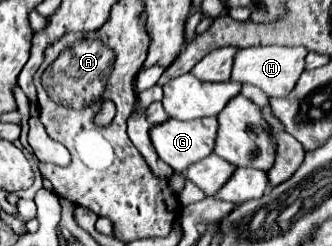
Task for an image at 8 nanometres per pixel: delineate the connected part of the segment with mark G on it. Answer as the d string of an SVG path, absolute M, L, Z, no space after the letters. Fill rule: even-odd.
M198 118L198 120L166 120L164 124L158 124L150 130L152 144L158 152L158 156L174 168L174 172L186 172L190 164L196 164L198 160L204 160L206 156L212 154L214 142L216 142L216 130L218 130L218 120L216 118Z

